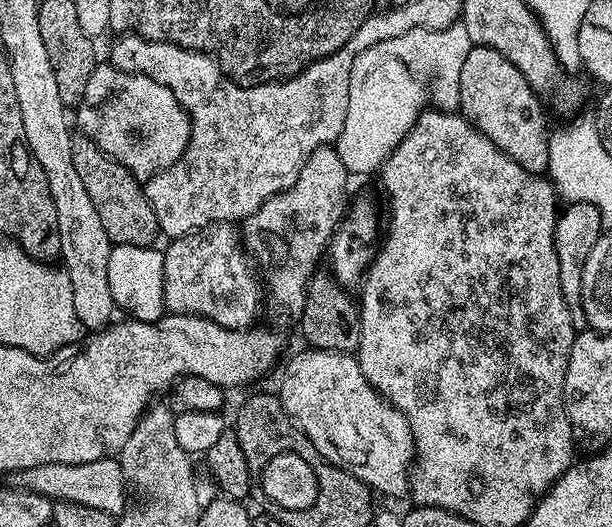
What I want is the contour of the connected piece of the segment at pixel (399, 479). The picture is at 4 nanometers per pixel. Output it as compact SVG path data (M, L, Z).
M312 347L305 351L296 353L282 372L284 410L329 464L360 478L375 493L405 497L410 490L414 439L404 414L370 385L351 353Z

